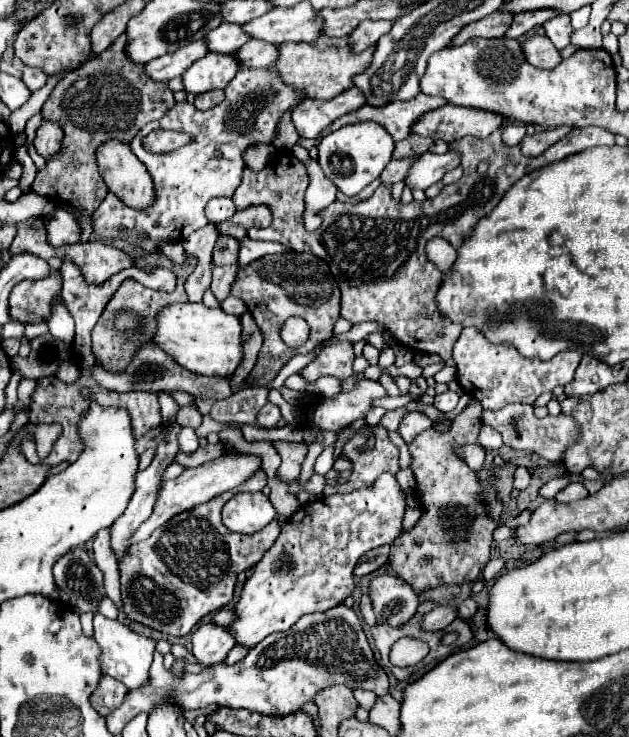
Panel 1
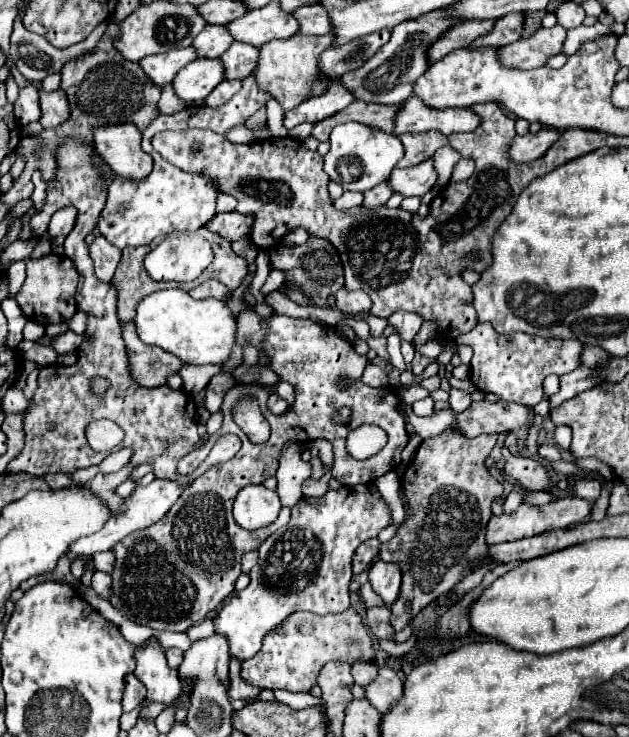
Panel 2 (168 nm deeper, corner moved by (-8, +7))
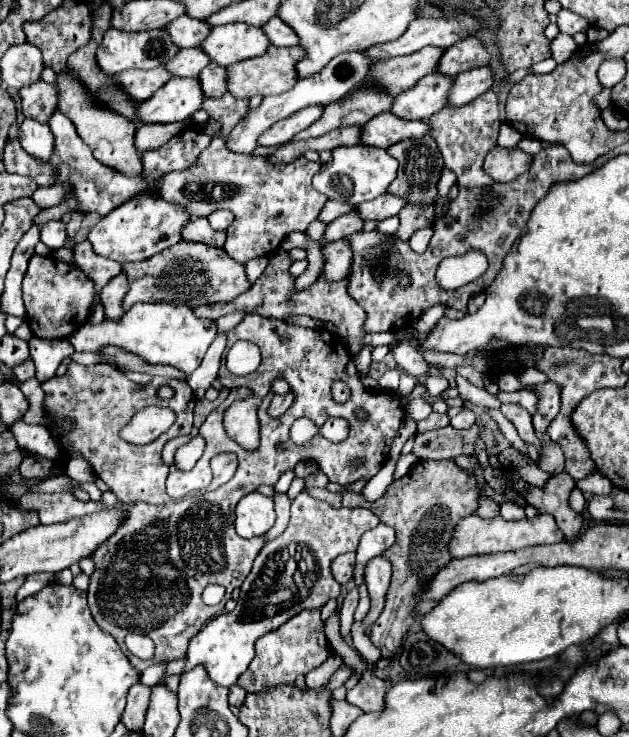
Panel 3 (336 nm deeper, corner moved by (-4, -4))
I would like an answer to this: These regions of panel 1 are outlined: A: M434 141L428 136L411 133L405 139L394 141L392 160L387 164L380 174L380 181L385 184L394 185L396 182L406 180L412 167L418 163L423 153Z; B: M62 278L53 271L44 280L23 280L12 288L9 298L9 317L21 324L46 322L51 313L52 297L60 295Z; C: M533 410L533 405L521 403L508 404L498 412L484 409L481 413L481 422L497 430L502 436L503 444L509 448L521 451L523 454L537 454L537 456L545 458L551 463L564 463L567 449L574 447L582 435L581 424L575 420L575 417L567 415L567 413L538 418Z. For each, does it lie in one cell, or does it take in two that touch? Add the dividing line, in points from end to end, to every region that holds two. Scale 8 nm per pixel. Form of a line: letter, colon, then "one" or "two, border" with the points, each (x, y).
A: two, border (420, 155), (404, 155), (392, 159)
B: one
C: one

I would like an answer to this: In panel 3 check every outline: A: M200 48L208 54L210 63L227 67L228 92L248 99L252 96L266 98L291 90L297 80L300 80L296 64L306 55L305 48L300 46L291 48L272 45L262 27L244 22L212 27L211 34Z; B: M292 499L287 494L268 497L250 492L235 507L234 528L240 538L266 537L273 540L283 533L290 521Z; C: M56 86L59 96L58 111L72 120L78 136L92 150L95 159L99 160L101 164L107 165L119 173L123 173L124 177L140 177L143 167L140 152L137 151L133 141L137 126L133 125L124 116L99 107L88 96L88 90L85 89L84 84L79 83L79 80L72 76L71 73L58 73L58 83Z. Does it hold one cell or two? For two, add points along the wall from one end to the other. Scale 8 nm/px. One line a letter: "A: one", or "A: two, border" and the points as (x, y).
A: two, border (271, 44), (261, 55), (241, 59), (227, 67)
B: two, border (272, 497), (275, 518), (273, 524), (263, 535)
C: one

